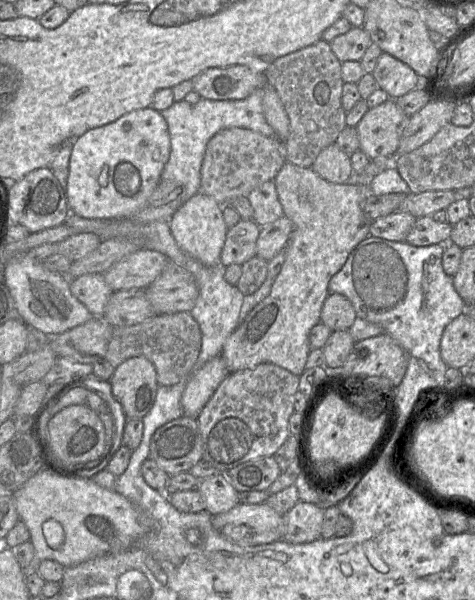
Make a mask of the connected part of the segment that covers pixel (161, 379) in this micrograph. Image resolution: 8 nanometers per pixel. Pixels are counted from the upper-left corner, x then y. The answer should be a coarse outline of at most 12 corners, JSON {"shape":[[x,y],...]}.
{"shape":[[189,312],[114,327],[104,358],[143,356],[158,385],[188,379],[200,350]]}

